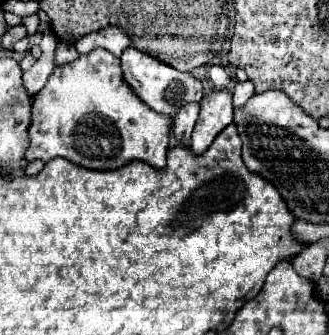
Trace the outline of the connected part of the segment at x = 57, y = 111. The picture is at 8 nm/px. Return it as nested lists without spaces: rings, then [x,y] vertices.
[[[96,48],[90,54],[82,54],[78,60],[54,68],[54,74],[46,82],[46,86],[32,96],[32,126],[30,126],[30,148],[28,162],[42,160],[48,162],[56,156],[70,160],[82,168],[90,170],[114,170],[122,168],[132,160],[142,160],[152,164],[154,168],[166,166],[166,152],[170,140],[172,118],[162,116],[142,104],[134,90],[128,88],[122,78],[120,60],[112,56],[108,50]]]

